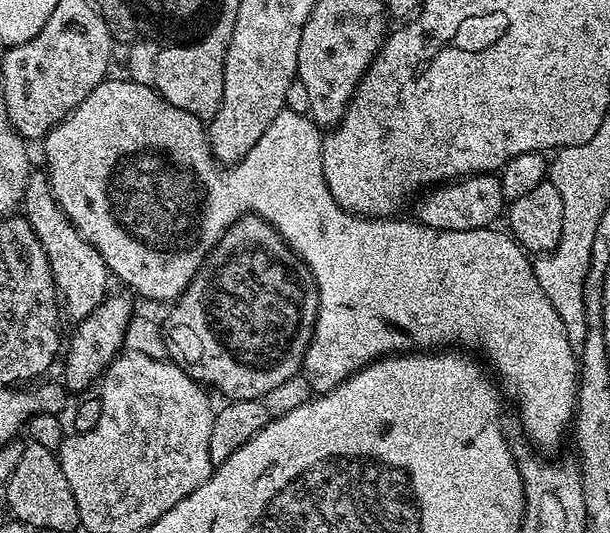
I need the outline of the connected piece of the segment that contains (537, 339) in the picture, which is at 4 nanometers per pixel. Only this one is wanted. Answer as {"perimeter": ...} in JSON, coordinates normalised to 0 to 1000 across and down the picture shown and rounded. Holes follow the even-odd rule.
{"perimeter":[[[185,146],[159,158],[159,165],[152,165],[152,173],[146,173],[146,180],[139,180],[139,188],[133,188],[133,195],[118,214],[110,216],[103,227],[93,231],[79,248],[75,259],[69,261],[67,274],[70,274],[72,293],[77,295],[74,325],[77,340],[84,345],[85,368],[90,370],[111,413],[128,428],[130,437],[149,452],[151,460],[156,460],[159,473],[166,473],[177,508],[187,520],[190,514],[205,535],[216,537],[234,559],[262,559],[264,565],[275,567],[275,570],[285,568],[305,548],[307,535],[315,529],[320,512],[330,503],[330,484],[326,492],[326,477],[313,462],[336,452],[339,432],[333,424],[320,424],[320,417],[339,407],[346,409],[346,417],[352,424],[375,426],[390,409],[400,407],[402,398],[410,398],[413,403],[438,411],[451,426],[454,437],[464,445],[464,452],[477,463],[497,497],[508,507],[510,520],[523,537],[523,591],[516,602],[516,629],[511,630],[510,649],[497,670],[495,690],[495,700],[510,719],[511,734],[546,732],[551,724],[557,724],[567,709],[584,702],[587,694],[593,694],[607,679],[616,679],[621,672],[662,660],[707,660],[715,653],[744,651],[748,647],[744,642],[754,642],[759,647],[754,651],[764,653],[767,659],[787,657],[789,662],[798,664],[800,675],[805,677],[807,689],[803,687],[803,692],[815,704],[830,745],[833,739],[834,745],[851,752],[851,792],[857,797],[859,811],[864,812],[866,824],[862,822],[862,827],[872,839],[882,841],[885,846],[903,844],[921,826],[928,807],[931,812],[933,794],[943,782],[943,752],[949,734],[946,657],[926,623],[926,608],[920,608],[920,593],[913,593],[913,578],[907,578],[900,555],[893,555],[887,533],[880,533],[877,503],[866,473],[844,452],[836,437],[826,435],[823,439],[818,428],[736,435],[693,424],[684,413],[666,417],[661,405],[603,409],[559,390],[552,383],[552,375],[546,375],[546,368],[539,360],[539,345],[533,345],[530,259],[525,238],[518,236],[502,212],[489,214],[477,203],[466,203],[451,220],[448,233],[441,233],[441,240],[434,240],[434,255],[428,255],[428,263],[421,263],[421,270],[398,295],[398,302],[367,315],[352,302],[346,289],[346,272],[330,223],[277,195],[261,178],[259,169],[249,163],[233,161],[202,146],[202,154],[195,146]],[[174,409],[177,439],[162,439],[162,417],[172,415]]]}

